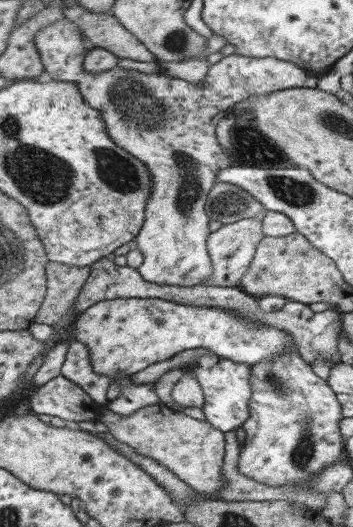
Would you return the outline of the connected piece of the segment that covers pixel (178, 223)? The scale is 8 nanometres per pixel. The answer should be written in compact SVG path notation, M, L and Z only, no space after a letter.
M64 18L49 25L36 36L36 43L45 63L46 77L59 81L71 81L78 85L84 100L93 108L99 109L107 123L111 138L139 160L142 160L152 172L153 192L149 199L146 222L135 237L138 250L143 254L144 262L137 272L149 282L168 284L169 286L199 286L211 275L209 256L210 228L207 228L207 216L203 204L207 192L213 186L215 172L221 166L227 166L228 156L218 140L217 128L220 119L227 114L235 103L251 95L269 95L270 92L286 88L313 88L318 76L314 72L297 68L293 63L271 57L252 57L232 53L209 65L203 82L191 82L171 76L165 72L147 74L138 70L123 70L118 66L107 72L88 72L85 69L87 48L85 35L73 20Z

